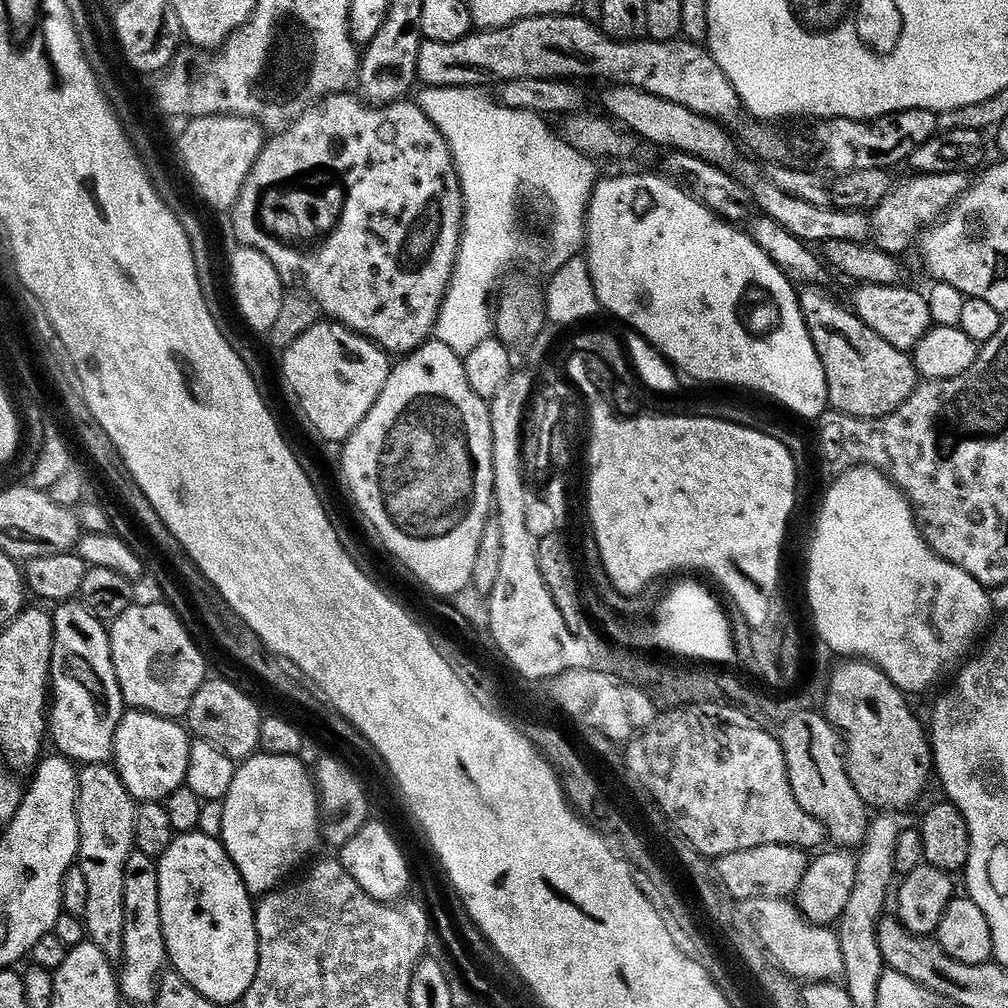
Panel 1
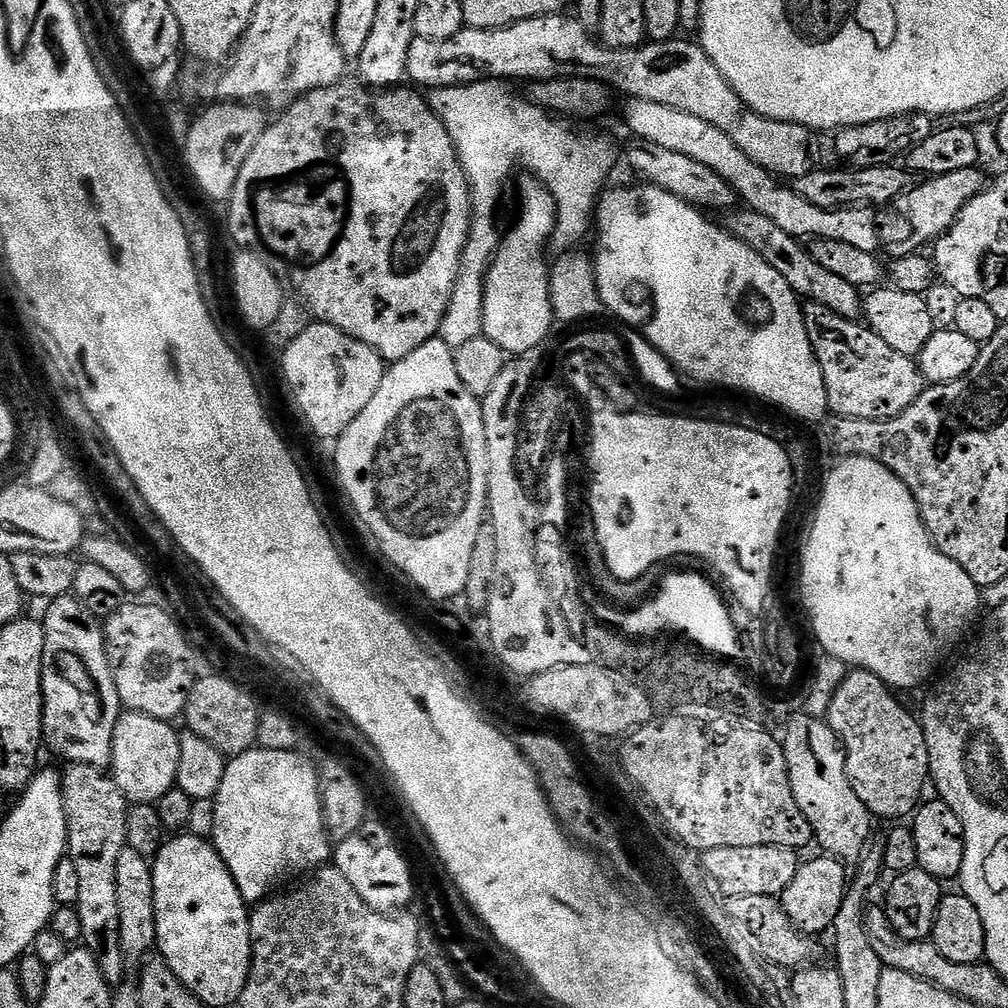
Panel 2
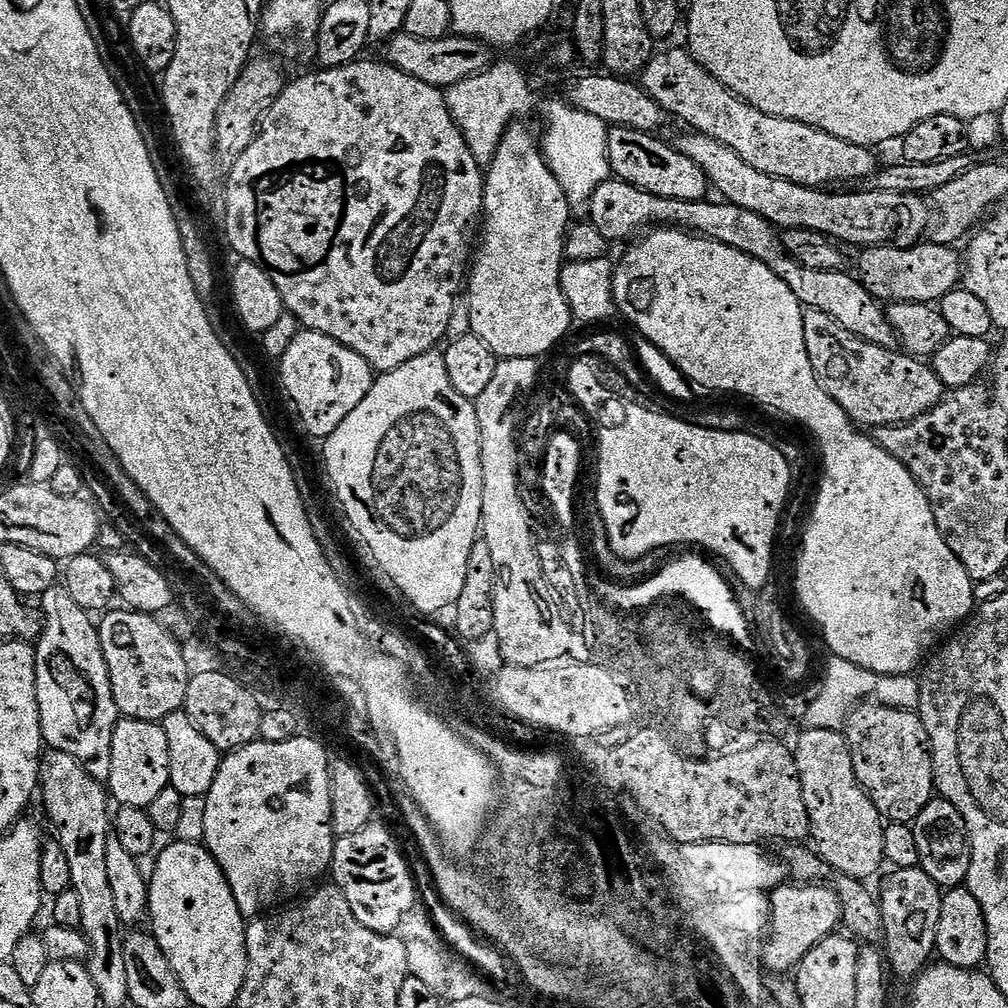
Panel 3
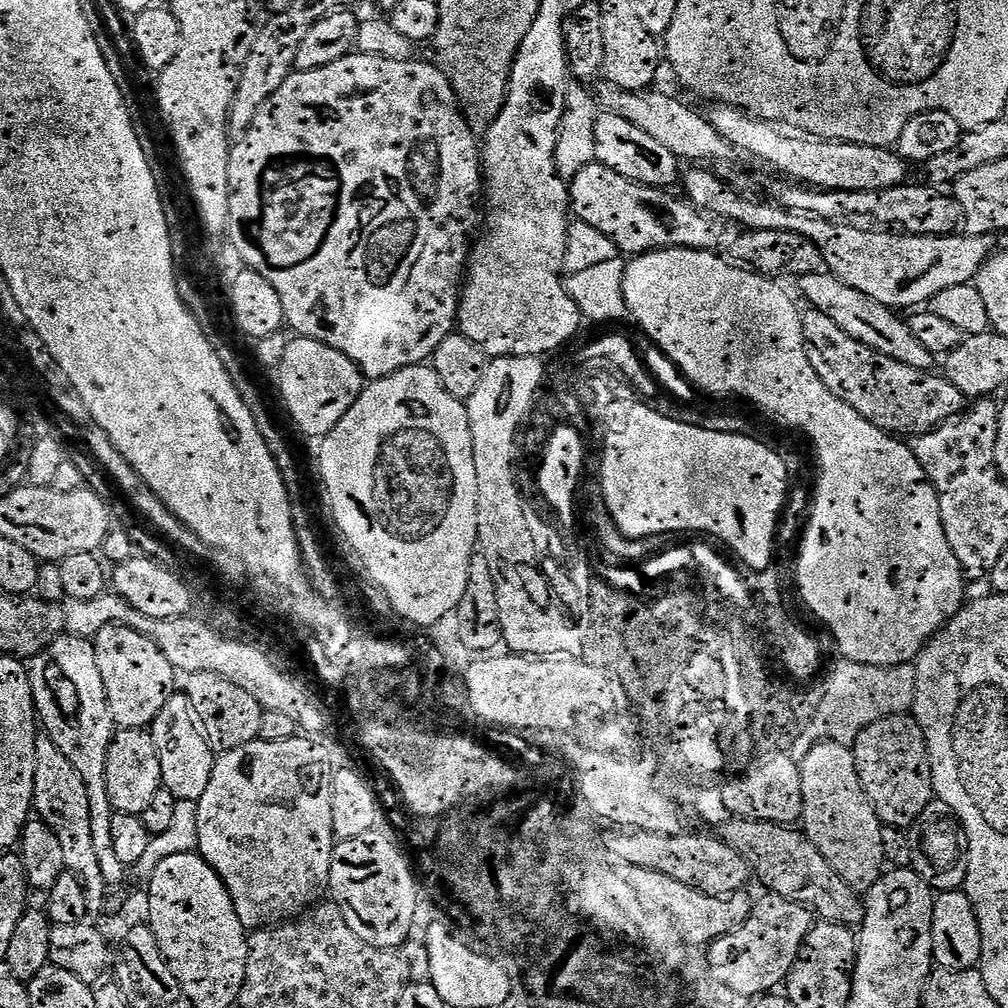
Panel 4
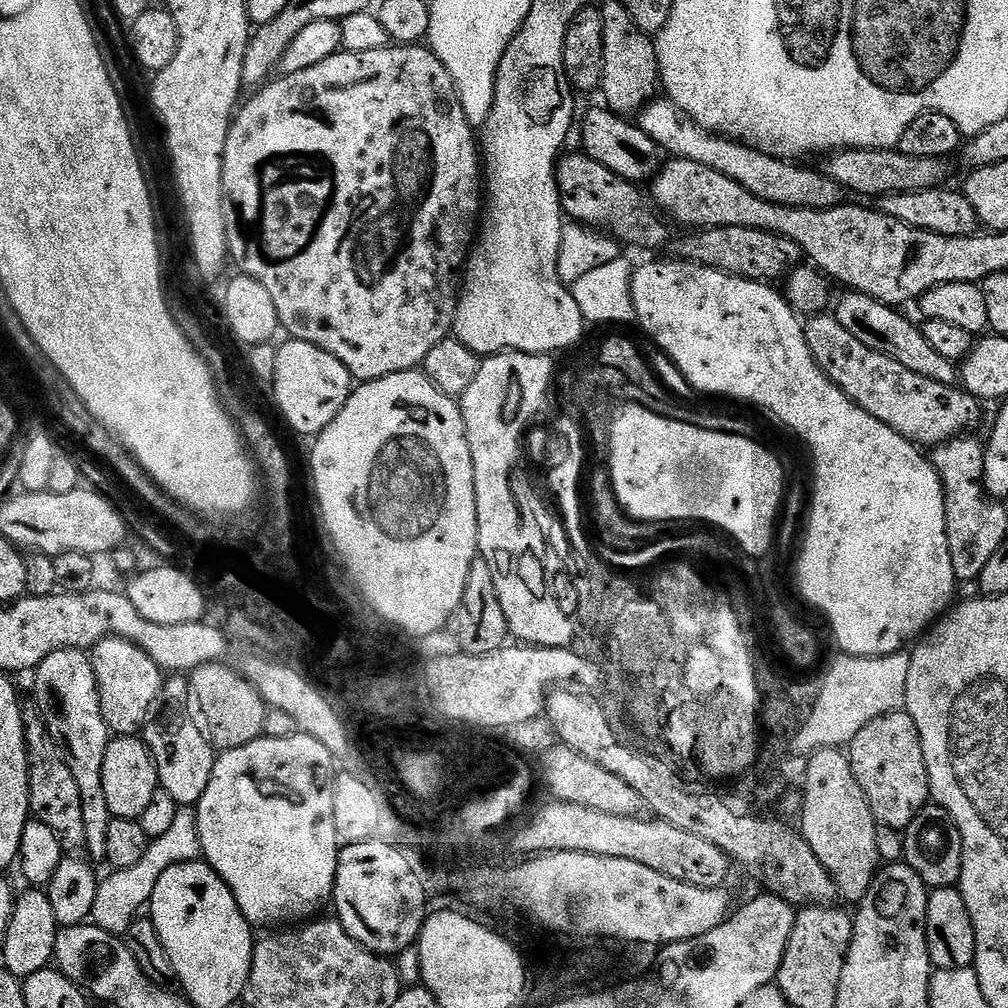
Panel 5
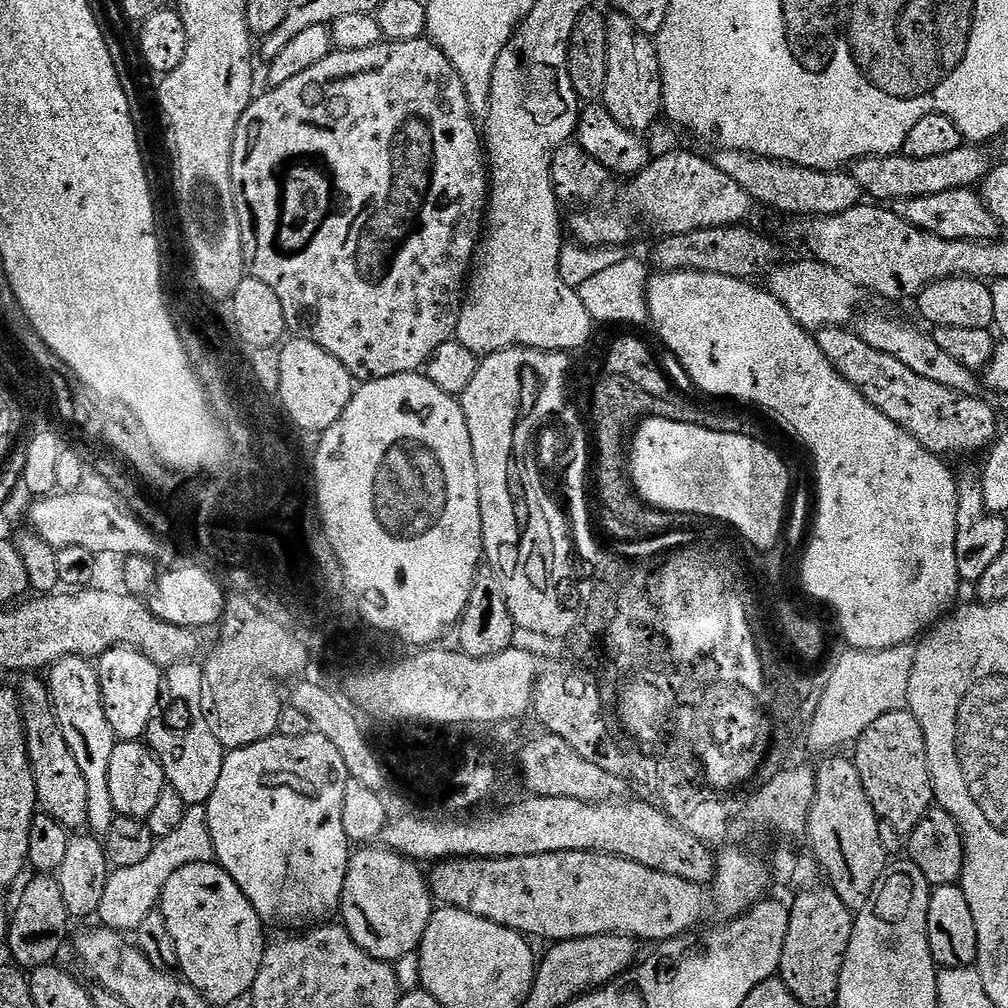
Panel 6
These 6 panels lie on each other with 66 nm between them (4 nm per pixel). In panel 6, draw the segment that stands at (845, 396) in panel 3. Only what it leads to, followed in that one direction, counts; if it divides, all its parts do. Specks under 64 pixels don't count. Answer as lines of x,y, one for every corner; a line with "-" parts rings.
847,327
821,328
815,338
834,370
875,408
882,410
890,422
911,434
926,451
937,454
976,452
979,448
987,449
996,439
998,412
984,398
955,392
938,386
938,382
930,382
930,378
922,378
922,374
914,374
914,370
902,366
898,358
890,358
890,354
882,354
882,350
874,350
874,346
866,346
866,342

